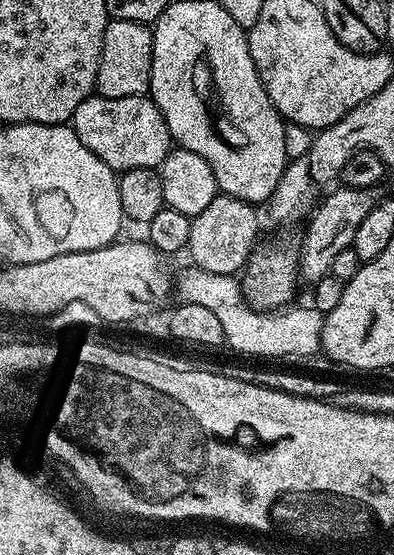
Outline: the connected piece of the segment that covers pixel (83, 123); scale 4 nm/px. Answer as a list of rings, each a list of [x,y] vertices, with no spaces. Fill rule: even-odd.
[[[95,93],[88,96],[74,109],[70,126],[78,141],[86,145],[108,168],[117,173],[143,167],[159,168],[174,140],[158,105],[148,95],[138,97],[114,97],[107,99]]]

